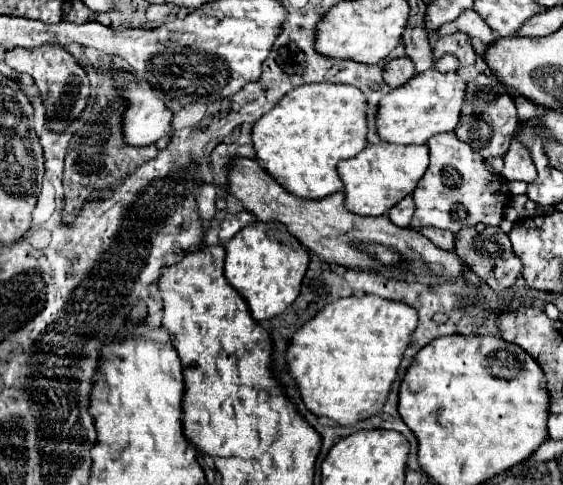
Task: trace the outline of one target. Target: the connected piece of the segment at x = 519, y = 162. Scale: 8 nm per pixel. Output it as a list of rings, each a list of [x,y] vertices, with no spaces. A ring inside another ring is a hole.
[[[519,127],[513,135],[513,141],[509,145],[509,151],[505,153],[503,157],[503,171],[501,175],[507,179],[507,181],[525,181],[525,183],[531,183],[535,177],[537,177],[537,171],[535,171],[535,165],[533,165],[533,159],[531,159],[531,153],[529,153],[529,147],[523,145],[519,139],[517,139],[517,133],[519,133]]]

